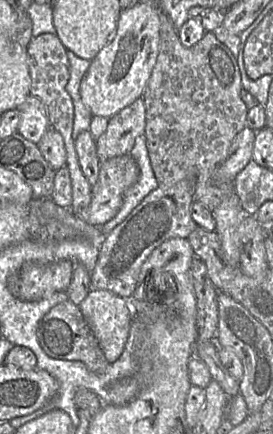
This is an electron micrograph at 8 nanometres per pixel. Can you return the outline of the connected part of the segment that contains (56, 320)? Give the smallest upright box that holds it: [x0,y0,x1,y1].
[37,301,109,374]

